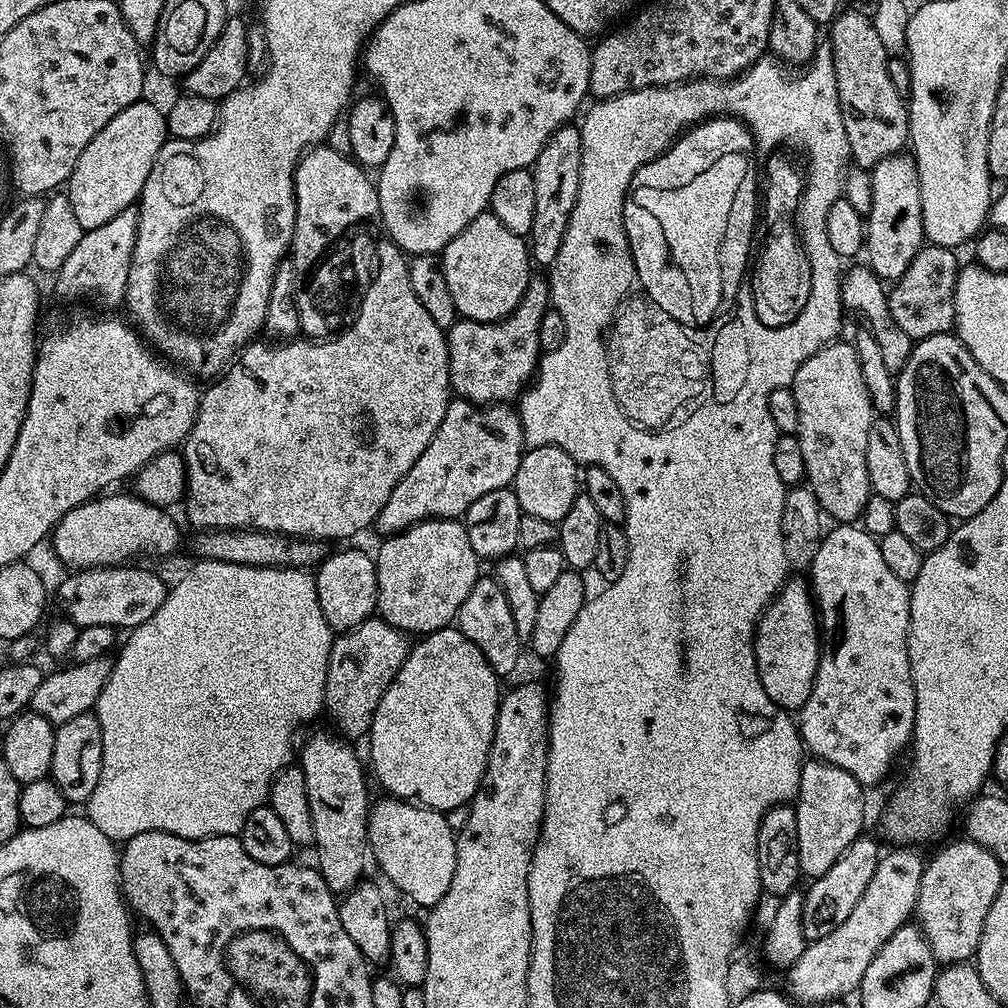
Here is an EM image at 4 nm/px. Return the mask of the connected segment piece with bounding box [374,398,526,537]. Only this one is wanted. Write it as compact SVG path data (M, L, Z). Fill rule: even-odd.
M452 398L448 401L448 409L434 434L430 438L430 446L422 450L418 462L406 470L402 482L394 486L394 494L386 498L386 506L378 514L375 531L384 532L385 537L394 536L398 532L405 532L423 520L454 520L463 517L464 512L482 494L490 494L490 490L509 487L518 474L520 460L526 451L524 431L520 425L520 417L508 406L481 406L471 400Z

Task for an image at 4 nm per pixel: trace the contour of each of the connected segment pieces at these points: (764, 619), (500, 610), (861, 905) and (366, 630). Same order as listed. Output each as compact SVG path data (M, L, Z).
M795 578L789 579L784 587L777 592L771 604L765 608L756 623L756 673L760 676L762 690L770 694L770 698L779 708L799 710L804 707L806 698L810 698L814 678L820 661L822 647L822 625L818 619L818 609L814 603L813 593L809 585Z
M481 575L474 582L474 590L466 594L466 602L462 602L454 624L462 634L466 634L466 638L470 638L470 642L474 642L474 646L478 646L478 650L482 650L497 677L505 678L519 666L522 641L514 627L514 614L510 614L510 602L506 602L502 586L491 575Z
M915 847L895 848L881 857L869 885L863 890L846 921L825 938L811 941L798 962L787 971L786 976L789 976L792 986L790 994L797 1003L819 1005L828 1000L843 999L850 992L855 993L866 967L870 966L878 950L915 913L918 886L921 885L926 862L914 850Z
M379 618L363 620L357 628L341 632L333 639L330 662L326 666L324 712L332 719L331 727L337 733L348 738L367 734L374 710L378 710L382 694L386 694L392 679L406 662L409 647L410 640L405 633Z

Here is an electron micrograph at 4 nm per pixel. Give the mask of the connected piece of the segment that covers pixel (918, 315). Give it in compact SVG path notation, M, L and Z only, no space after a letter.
M928 244L921 248L920 253L910 262L906 274L891 285L888 292L890 314L894 314L894 322L910 334L913 341L925 340L927 336L952 332L956 322L956 274L960 271L961 261L956 261L957 253L950 248L943 248L937 244Z

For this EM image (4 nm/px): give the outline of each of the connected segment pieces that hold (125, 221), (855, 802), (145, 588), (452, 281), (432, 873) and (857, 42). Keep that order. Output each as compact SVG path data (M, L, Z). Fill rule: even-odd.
M135 207L122 210L122 214L114 214L110 222L102 226L94 226L87 229L82 234L82 242L71 252L70 258L62 262L62 266L54 273L56 280L56 292L64 300L93 300L96 304L101 304L101 309L116 310L124 302L126 294L126 282L130 276L130 258L134 254L134 242L138 234L138 211Z
M805 759L800 767L800 785L794 801L798 822L798 862L805 877L826 874L844 851L865 831L865 789L846 770L824 760Z
M136 566L85 568L68 574L60 584L60 608L77 629L110 626L117 630L137 628L166 598L169 585L156 572Z
M491 211L483 212L462 234L458 234L444 247L440 265L450 286L457 313L465 320L494 322L506 318L522 302L530 279L530 248L525 237L514 234L498 222Z
M383 798L368 809L368 846L380 872L424 910L431 910L450 890L456 865L456 837L447 815L423 804Z
M841 11L832 21L826 32L826 40L834 58L834 74L838 78L838 98L842 106L842 122L846 126L847 155L857 168L869 170L882 162L882 158L903 153L909 147L908 139L908 106L905 97L894 90L894 82L890 82L888 47L878 38L878 30L872 25L872 16L863 16L860 12Z

